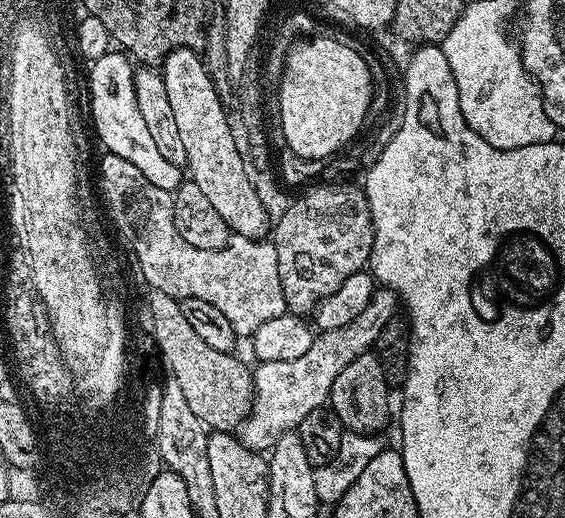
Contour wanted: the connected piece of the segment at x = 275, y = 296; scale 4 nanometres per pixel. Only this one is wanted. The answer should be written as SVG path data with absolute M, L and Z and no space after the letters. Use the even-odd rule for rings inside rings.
M108 159L102 167L104 183L98 196L103 211L112 219L113 226L128 236L132 252L140 263L140 272L152 288L175 296L179 301L200 298L210 302L226 316L240 338L251 337L272 318L285 315L288 303L278 272L275 243L268 241L267 244L264 238L236 234L225 248L198 250L198 246L190 246L190 242L178 234L173 193L154 186L146 174L140 176L140 172L124 160Z

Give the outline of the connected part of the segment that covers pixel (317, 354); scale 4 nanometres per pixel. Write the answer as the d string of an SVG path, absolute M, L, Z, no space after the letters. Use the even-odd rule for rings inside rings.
M379 287L371 296L366 309L346 326L334 330L321 331L313 339L310 349L291 362L262 362L253 369L251 409L255 412L247 415L238 426L238 439L244 448L261 454L271 451L281 433L299 427L301 420L309 412L323 407L330 399L333 384L338 374L362 354L371 351L376 340L397 315L400 298L395 289Z

